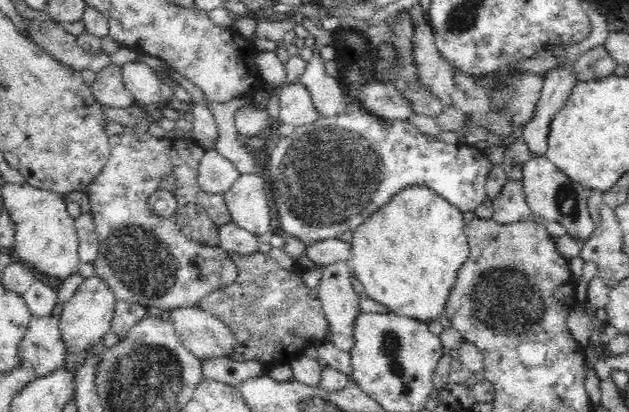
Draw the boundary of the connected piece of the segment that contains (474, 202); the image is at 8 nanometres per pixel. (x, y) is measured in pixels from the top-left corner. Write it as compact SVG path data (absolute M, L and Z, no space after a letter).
M347 29L336 33L337 40L332 46L337 49L336 59L344 70L341 78L342 90L348 98L350 112L335 117L323 116L313 123L294 127L270 150L268 189L277 206L281 230L295 236L306 247L321 240L339 238L343 232L361 226L369 215L389 203L393 196L412 187L431 189L434 194L458 207L463 213L474 211L487 197L486 183L494 170L492 162L482 150L473 145L463 147L460 142L439 142L437 137L423 134L407 120L391 120L391 124L384 124L377 116L367 115L367 111L357 100L356 92L365 82L373 83L374 78L377 79L376 75L381 74L384 69L376 66L375 49L367 45L367 39L362 32Z

